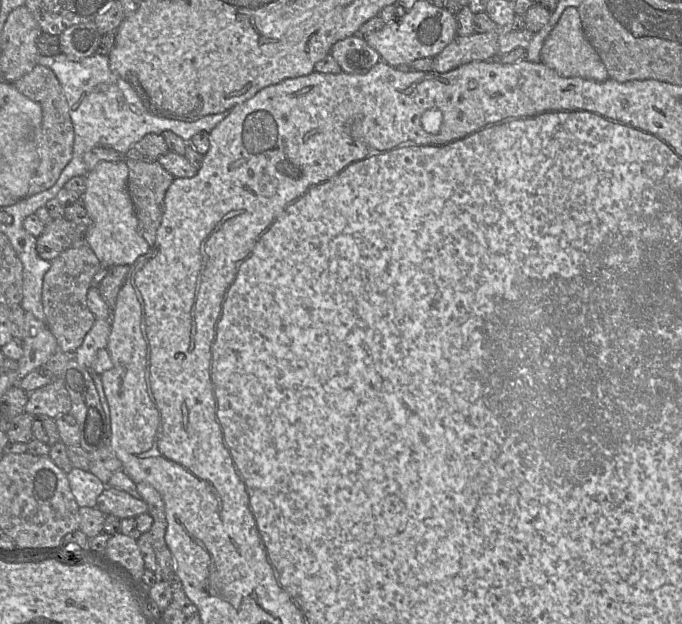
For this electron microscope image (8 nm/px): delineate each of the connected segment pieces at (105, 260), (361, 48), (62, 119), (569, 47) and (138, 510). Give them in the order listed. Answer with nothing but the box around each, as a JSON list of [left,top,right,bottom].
[[81,159,150,266],[330,35,381,75],[13,64,74,196],[541,7,610,82],[96,486,148,519]]

